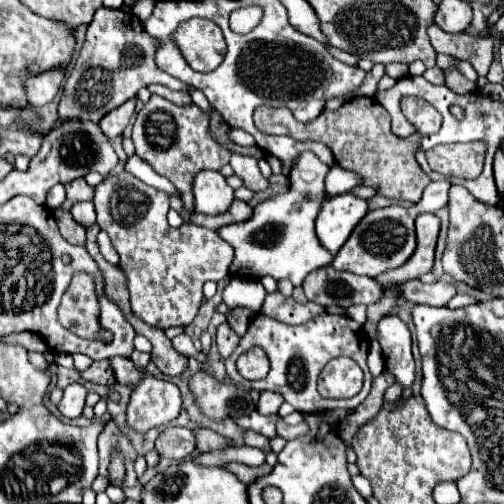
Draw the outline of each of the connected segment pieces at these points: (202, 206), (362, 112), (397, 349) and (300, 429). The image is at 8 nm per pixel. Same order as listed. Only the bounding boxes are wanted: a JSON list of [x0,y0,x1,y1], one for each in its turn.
[[194,170,234,214],[254,98,430,202],[378,314,414,388],[276,418,308,441]]

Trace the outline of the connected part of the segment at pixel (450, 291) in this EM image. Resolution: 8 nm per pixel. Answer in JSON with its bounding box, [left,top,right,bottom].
[398,280,456,306]

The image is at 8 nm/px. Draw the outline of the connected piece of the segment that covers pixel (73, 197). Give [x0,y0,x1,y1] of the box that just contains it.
[60,180,94,210]

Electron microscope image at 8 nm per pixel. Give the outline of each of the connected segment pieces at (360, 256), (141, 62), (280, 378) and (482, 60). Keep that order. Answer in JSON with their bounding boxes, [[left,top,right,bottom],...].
[[332,204,420,276],[58,8,192,122],[226,312,372,412],[428,24,494,76]]

